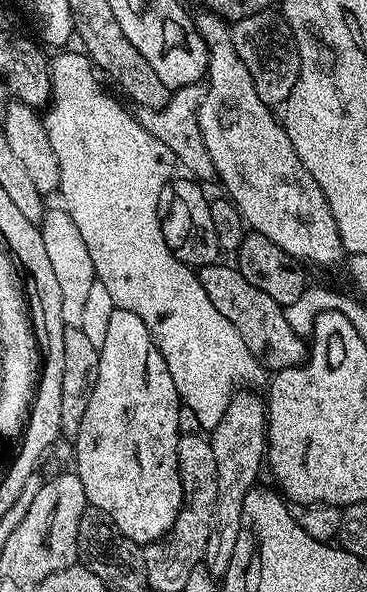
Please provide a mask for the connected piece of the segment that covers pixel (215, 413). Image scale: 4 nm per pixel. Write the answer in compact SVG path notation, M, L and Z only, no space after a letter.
M69 51L58 52L61 54L57 58L55 56L52 58L51 76L53 78L53 96L51 98L51 104L43 113L47 139L51 139L51 148L55 150L55 159L59 159L59 171L61 172L59 197L65 200L63 202L63 208L65 212L71 215L75 227L79 227L79 235L83 235L83 243L87 243L87 251L91 255L91 263L93 264L96 280L101 281L103 287L107 287L107 291L111 294L111 299L116 308L122 309L123 311L135 311L135 315L139 315L139 319L143 319L143 323L147 323L147 327L151 331L151 339L159 347L159 351L167 363L167 371L171 371L171 379L175 383L175 391L181 397L182 406L188 412L189 409L193 412L193 417L202 425L202 427L200 426L202 430L212 431L219 421L223 419L223 415L233 399L235 390L241 386L253 387L251 385L260 379L261 373L263 374L263 366L255 359L255 355L251 355L247 343L243 343L243 339L239 335L237 328L227 319L223 319L223 315L219 315L219 311L215 311L215 303L211 303L211 299L207 299L207 291L203 291L196 272L190 266L184 265L182 261L177 261L173 258L173 253L169 250L167 243L163 239L160 215L161 196L163 195L163 187L167 182L174 180L175 172L173 173L173 168L177 169L179 165L171 148L161 143L155 135L149 133L148 128L142 122L140 125L115 98L108 97L105 94L104 87L97 82L98 74L95 72L95 66L84 52L65 52Z

